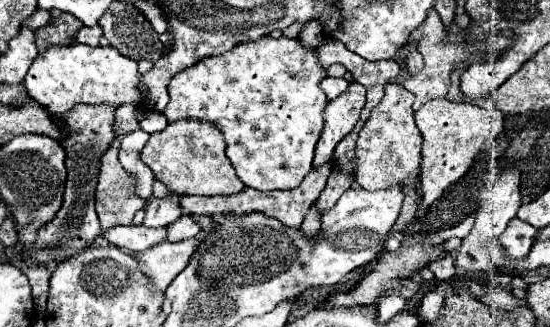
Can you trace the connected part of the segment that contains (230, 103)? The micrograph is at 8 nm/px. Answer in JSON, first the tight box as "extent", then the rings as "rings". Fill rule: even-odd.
{"extent":[163,36,327,190],"rings":[[[263,36],[257,42],[245,42],[233,50],[209,56],[195,66],[179,72],[169,82],[169,104],[163,110],[169,122],[195,118],[215,122],[227,142],[227,158],[231,160],[239,180],[255,190],[291,190],[301,184],[311,170],[313,150],[323,130],[323,108],[327,98],[319,88],[319,80],[327,72],[321,70],[315,58],[315,50],[305,48],[299,40]]]}

